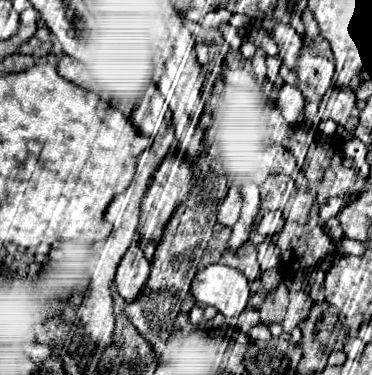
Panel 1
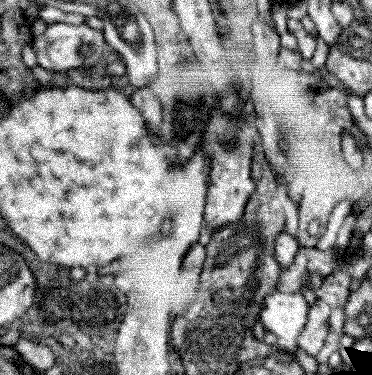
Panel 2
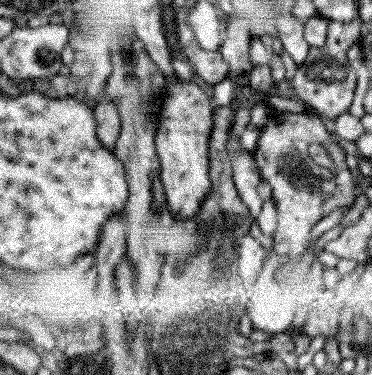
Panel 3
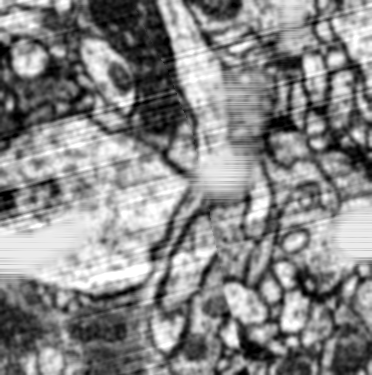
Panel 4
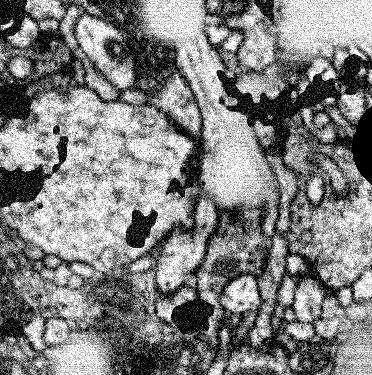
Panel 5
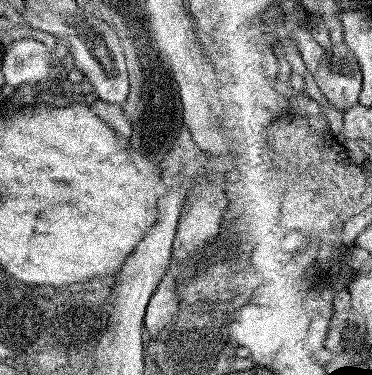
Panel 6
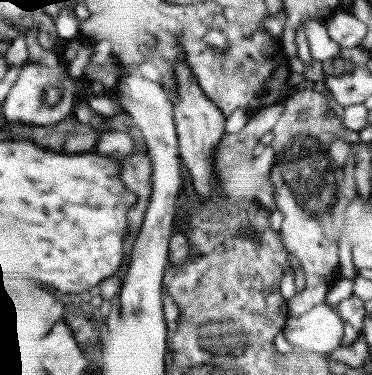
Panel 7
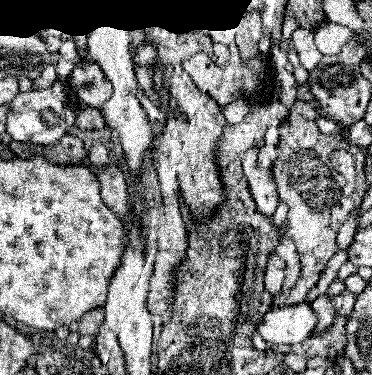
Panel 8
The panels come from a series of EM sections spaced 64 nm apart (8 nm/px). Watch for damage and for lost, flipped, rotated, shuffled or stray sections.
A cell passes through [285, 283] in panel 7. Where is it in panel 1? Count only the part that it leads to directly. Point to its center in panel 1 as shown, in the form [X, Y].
[228, 213]

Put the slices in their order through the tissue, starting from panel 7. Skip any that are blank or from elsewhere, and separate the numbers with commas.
7, 8, 3, 2, 6, 1, 4, 5

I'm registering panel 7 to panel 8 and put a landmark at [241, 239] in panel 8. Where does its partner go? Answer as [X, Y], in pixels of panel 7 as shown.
[253, 239]

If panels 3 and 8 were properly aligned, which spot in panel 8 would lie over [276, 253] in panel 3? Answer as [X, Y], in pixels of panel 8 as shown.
[300, 266]

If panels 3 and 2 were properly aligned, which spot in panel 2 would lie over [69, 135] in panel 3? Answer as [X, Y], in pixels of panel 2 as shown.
[110, 130]

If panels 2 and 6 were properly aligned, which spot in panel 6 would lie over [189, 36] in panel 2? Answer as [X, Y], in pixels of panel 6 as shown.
[159, 51]

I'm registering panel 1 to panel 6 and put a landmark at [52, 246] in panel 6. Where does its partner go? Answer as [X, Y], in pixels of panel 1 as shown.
[22, 206]

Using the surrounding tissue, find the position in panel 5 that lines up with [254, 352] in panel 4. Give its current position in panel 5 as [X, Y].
[272, 345]

